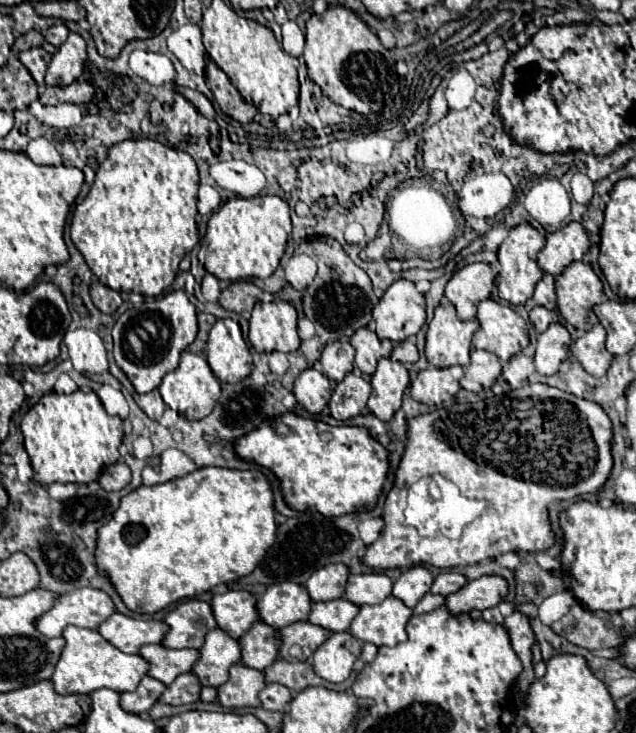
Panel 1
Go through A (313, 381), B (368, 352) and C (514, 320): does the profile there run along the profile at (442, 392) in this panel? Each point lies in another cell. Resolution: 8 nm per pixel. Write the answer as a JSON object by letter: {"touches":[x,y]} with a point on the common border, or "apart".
{"A":"apart","B":"apart","C":"apart"}

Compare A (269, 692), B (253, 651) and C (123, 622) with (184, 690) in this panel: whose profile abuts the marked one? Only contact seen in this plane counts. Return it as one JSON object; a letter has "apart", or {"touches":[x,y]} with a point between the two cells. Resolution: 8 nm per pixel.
{"A":"apart","B":"apart","C":"apart"}

